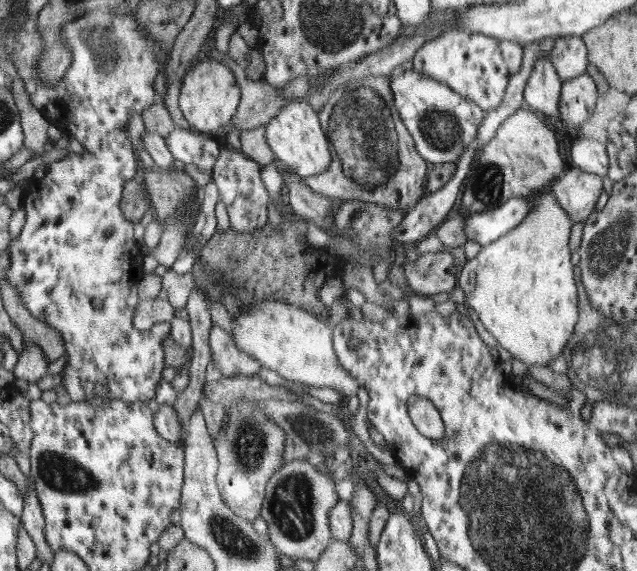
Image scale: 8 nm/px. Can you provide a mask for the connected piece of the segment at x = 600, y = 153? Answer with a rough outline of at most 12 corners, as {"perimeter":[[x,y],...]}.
{"perimeter":[[573,141],[573,168],[603,177],[610,169],[606,144]]}

